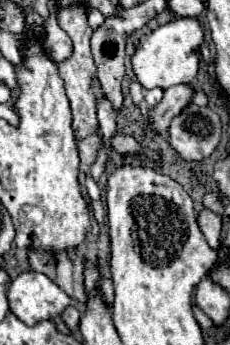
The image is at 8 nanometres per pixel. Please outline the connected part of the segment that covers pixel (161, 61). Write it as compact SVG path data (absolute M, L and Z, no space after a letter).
M184 17L184 19L172 19L166 25L160 25L158 29L142 35L140 39L140 49L132 57L132 67L146 89L162 87L168 89L170 85L178 83L192 83L198 73L198 49L204 41L204 29L202 23L194 17Z

